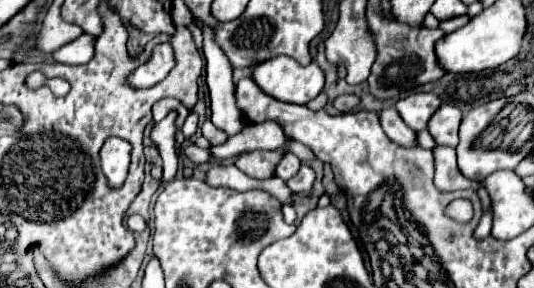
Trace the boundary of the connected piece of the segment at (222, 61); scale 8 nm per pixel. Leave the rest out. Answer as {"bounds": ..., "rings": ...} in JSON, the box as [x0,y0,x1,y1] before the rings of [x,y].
{"bounds":[195,21,245,137],"rings":[[[195,21],[195,25],[203,31],[203,53],[205,53],[205,69],[207,69],[207,85],[211,95],[211,121],[217,129],[225,131],[229,137],[237,135],[245,127],[245,119],[237,111],[233,99],[233,81],[231,67],[223,55],[223,51],[213,43],[213,31]]]}

